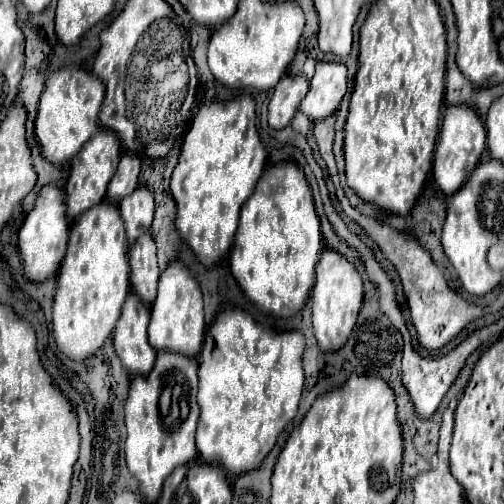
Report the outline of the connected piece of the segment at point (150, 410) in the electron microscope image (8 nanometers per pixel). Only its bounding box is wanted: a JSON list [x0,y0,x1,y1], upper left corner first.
[125,351,197,503]

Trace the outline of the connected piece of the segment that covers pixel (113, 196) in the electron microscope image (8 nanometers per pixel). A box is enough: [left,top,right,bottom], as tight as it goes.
[107,153,141,203]

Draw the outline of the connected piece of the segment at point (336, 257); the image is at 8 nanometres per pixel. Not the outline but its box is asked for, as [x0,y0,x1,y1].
[311,249,363,351]

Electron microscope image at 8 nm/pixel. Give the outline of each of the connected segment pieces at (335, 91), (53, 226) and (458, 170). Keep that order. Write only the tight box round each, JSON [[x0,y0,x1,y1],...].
[[301,61,347,119],[19,185,69,281],[433,105,485,195]]

